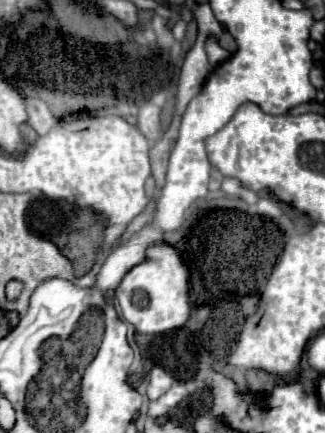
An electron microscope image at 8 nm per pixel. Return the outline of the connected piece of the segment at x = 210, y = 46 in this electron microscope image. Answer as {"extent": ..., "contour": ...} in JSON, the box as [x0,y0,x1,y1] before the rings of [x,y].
{"extent":[206,40,230,66],"contour":[[[208,40],[208,44],[206,44],[206,52],[208,52],[208,62],[210,62],[212,66],[222,64],[222,62],[230,56],[224,48],[220,48],[220,46],[218,46],[218,42],[216,42],[216,40]]]}

